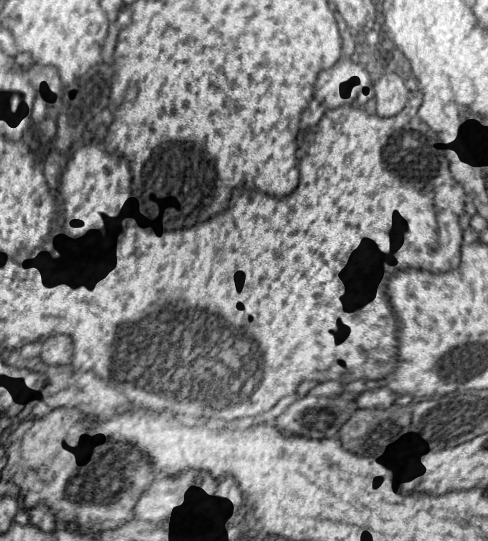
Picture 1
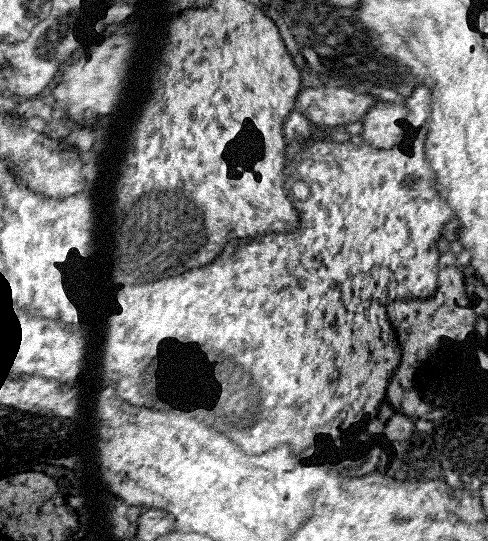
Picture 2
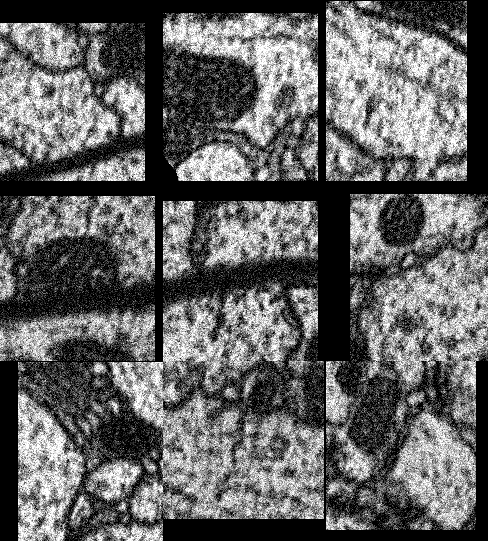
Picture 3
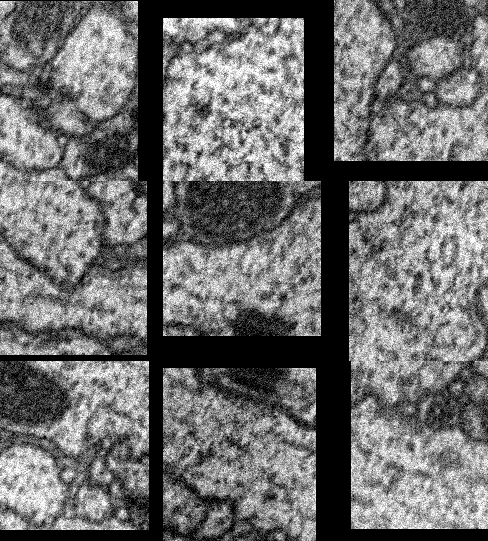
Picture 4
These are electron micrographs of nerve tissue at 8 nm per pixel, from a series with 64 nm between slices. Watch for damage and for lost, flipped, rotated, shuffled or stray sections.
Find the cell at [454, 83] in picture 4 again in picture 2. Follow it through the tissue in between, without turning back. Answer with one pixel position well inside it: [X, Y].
[382, 126]

